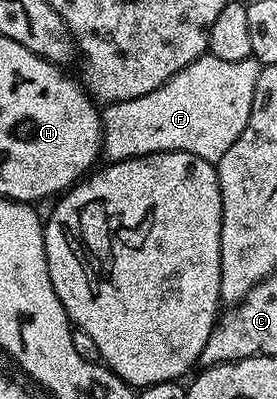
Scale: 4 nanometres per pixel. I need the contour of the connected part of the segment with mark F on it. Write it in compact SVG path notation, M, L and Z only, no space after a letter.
M209 54L196 58L184 70L180 70L164 86L124 102L105 105L102 114L102 156L107 161L131 160L157 152L191 152L196 158L217 162L228 154L228 146L240 138L244 126L248 126L248 114L252 110L252 98L256 90L256 78L260 71L257 60L224 62Z

